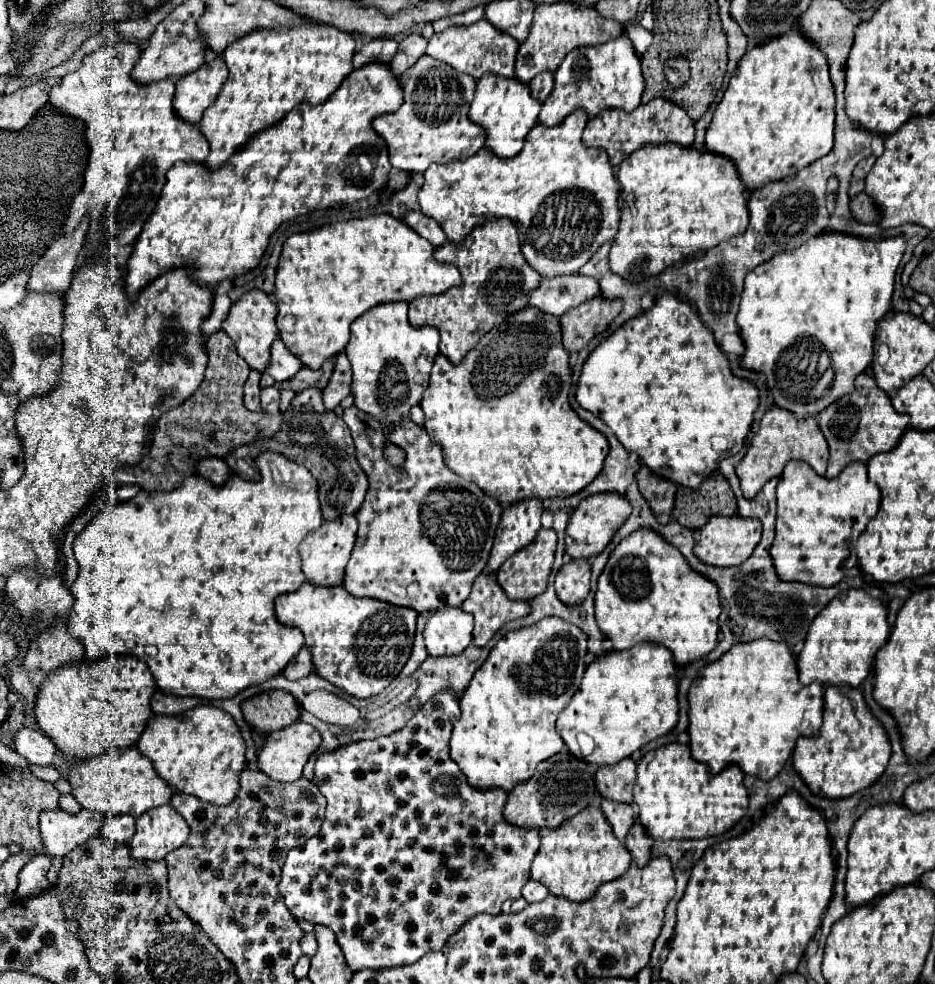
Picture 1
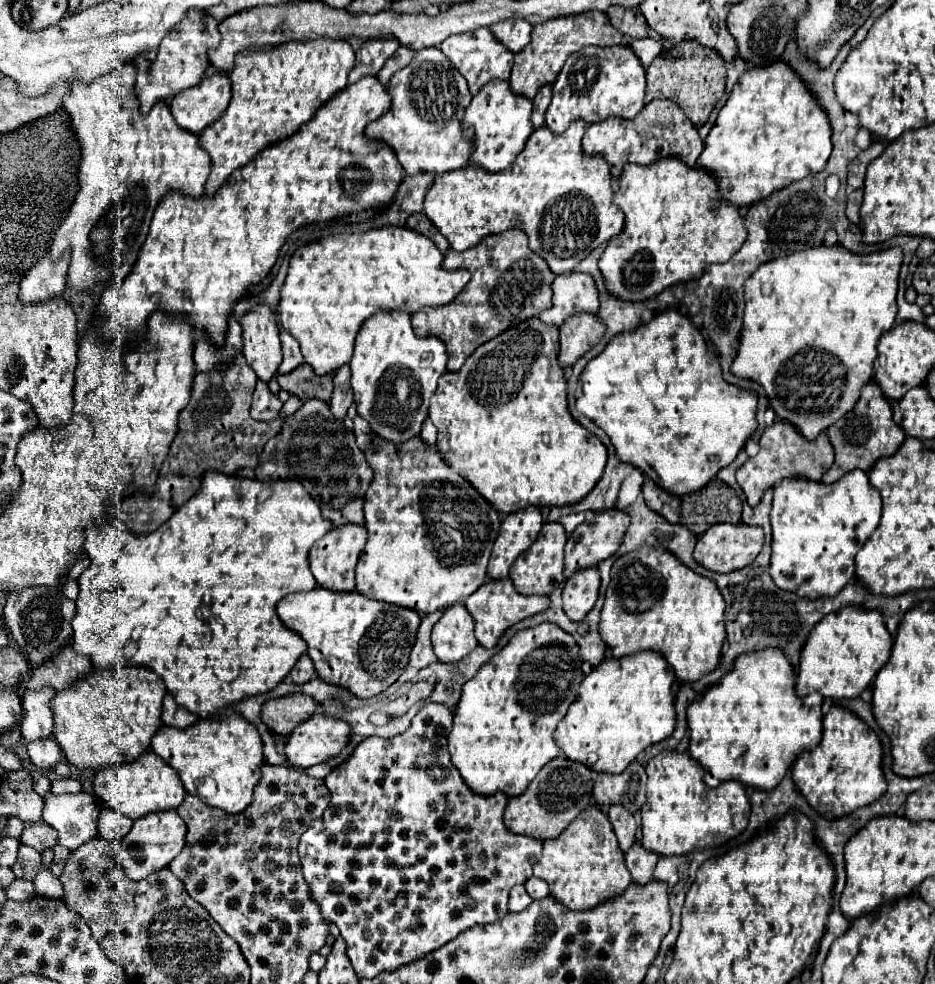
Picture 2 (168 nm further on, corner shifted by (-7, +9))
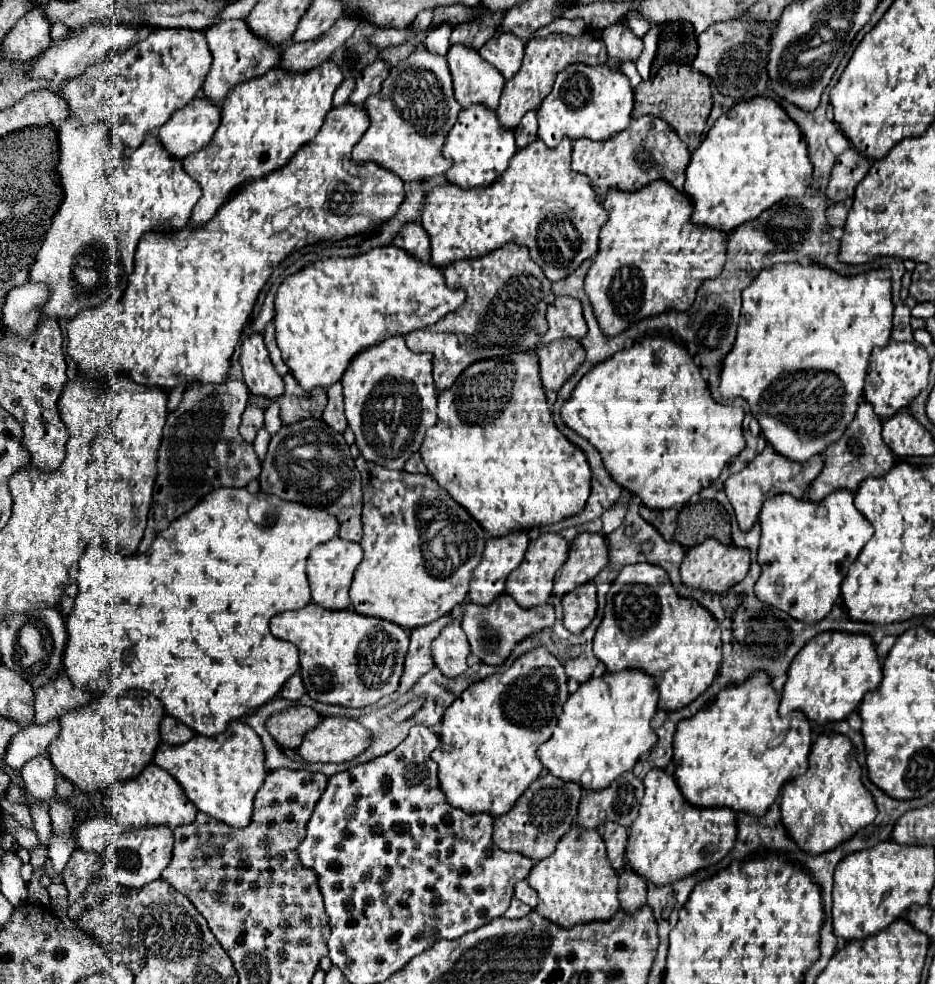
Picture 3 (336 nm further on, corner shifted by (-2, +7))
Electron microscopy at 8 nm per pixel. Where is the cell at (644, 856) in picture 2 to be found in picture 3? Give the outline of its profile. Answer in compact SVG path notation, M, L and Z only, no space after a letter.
M626 868L620 874L618 900L626 912L634 912L646 904L646 878L636 874L632 868Z

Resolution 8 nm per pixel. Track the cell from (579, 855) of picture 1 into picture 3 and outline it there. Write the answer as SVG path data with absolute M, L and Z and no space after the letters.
M578 824L570 826L570 830L560 838L556 852L550 858L542 858L532 866L526 880L538 892L536 912L564 928L608 920L620 908L618 872L610 866L604 838L598 830L584 830Z

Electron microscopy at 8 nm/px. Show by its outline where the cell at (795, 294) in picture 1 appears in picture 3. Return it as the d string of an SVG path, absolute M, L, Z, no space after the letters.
M786 262L786 264L774 264L772 268L764 268L750 286L742 290L742 318L738 324L738 334L732 350L724 358L722 364L722 374L720 374L720 394L728 398L744 398L750 404L752 414L758 418L762 434L766 440L784 454L786 458L794 462L806 462L814 454L822 454L830 442L836 442L846 426L852 422L856 414L858 400L862 398L864 392L864 376L868 368L868 358L874 346L886 346L890 342L890 332L892 332L892 292L890 292L890 268L876 268L870 272L862 272L856 276L842 276L838 272L832 272L830 268L818 266L818 264L798 264L798 262Z

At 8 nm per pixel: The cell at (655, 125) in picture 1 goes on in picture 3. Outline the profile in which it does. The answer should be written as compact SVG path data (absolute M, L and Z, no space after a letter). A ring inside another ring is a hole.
M640 116L632 118L632 124L626 130L614 134L606 142L594 142L590 138L578 138L572 148L572 168L580 174L586 174L594 186L598 200L604 200L610 188L620 190L638 190L658 178L668 180L674 188L684 188L684 172L690 164L692 152L688 146L678 138L676 130L660 116ZM638 152L646 154L638 154Z

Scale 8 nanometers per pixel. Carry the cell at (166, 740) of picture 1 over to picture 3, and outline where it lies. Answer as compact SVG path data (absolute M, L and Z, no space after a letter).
M234 720L218 736L196 734L182 746L162 742L156 750L154 764L168 770L182 784L186 796L200 812L230 826L250 824L254 794L266 778L266 766L262 740L246 722Z

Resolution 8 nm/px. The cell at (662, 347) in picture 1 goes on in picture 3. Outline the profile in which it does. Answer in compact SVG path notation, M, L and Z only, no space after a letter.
M648 336L632 348L624 348L608 360L594 364L562 406L562 420L600 450L606 470L620 486L656 510L684 506L694 494L708 488L722 468L746 448L742 406L718 404L692 354L668 336Z

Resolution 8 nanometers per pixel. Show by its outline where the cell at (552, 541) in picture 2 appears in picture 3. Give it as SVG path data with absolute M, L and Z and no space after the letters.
M552 532L540 534L536 540L530 542L522 564L510 572L506 580L506 594L510 594L522 608L546 604L548 596L552 594L554 574L564 564L566 558L568 558L568 542L560 534L552 534Z

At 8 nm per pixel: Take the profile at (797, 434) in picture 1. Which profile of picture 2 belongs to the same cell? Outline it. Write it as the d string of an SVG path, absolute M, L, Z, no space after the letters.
M775 422L773 426L765 428L765 432L759 440L759 446L761 446L759 454L749 458L737 470L737 482L739 482L741 490L745 492L747 504L751 508L755 508L755 504L759 504L765 490L773 488L781 480L785 480L785 478L807 478L807 480L817 482L817 480L821 480L823 472L827 468L831 468L831 464L833 464L833 448L831 448L827 434L821 434L815 442L807 442L797 432L797 428L787 424L787 422Z

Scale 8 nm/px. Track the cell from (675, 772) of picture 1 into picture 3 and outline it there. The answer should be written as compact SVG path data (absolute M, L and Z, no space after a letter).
M650 770L644 778L644 786L646 794L640 804L640 814L630 826L626 846L626 858L634 872L660 886L716 864L734 848L738 834L734 810L692 806L680 794L674 774L668 774L666 770Z

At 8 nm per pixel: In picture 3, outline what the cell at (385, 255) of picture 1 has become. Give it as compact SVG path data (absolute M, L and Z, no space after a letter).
M378 246L358 256L334 256L322 258L300 272L288 276L276 294L276 336L278 346L282 350L284 362L290 366L292 376L304 390L314 390L316 386L328 388L340 380L352 356L362 352L368 346L382 342L394 334L408 334L412 330L420 330L438 322L448 312L454 312L466 300L466 292L462 288L450 288L444 280L442 268L434 264L424 264L414 258L406 250L398 250L398 246Z

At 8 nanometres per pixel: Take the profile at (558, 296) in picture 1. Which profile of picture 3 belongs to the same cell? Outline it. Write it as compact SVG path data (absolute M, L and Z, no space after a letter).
M556 296L548 306L548 332L542 336L542 344L558 338L582 338L586 334L586 320L582 314L582 302L572 296Z

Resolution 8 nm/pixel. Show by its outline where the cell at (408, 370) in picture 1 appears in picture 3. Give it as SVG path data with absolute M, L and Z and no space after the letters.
M400 334L394 338L386 338L386 342L370 346L350 360L346 374L342 374L342 386L344 386L346 420L356 434L356 446L360 454L370 462L378 462L380 466L402 470L404 462L420 448L426 428L430 428L436 422L438 388L432 378L432 354L412 352L406 346L404 336Z

